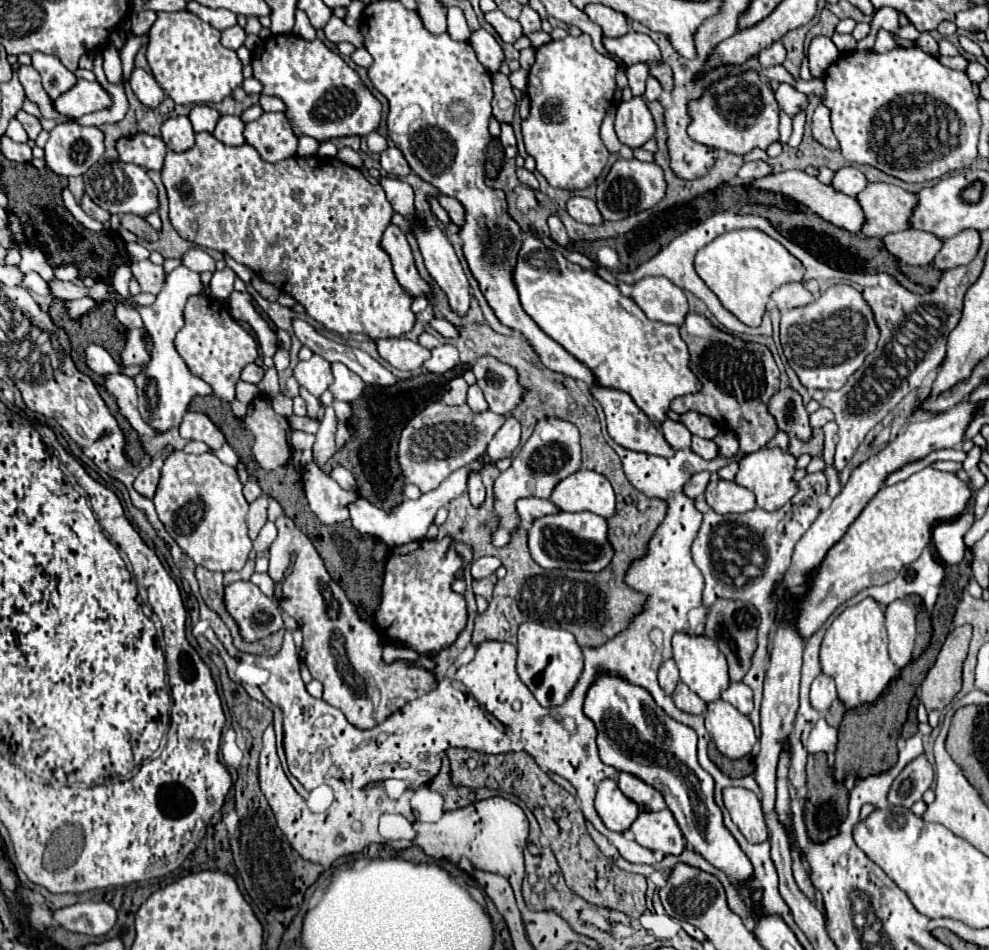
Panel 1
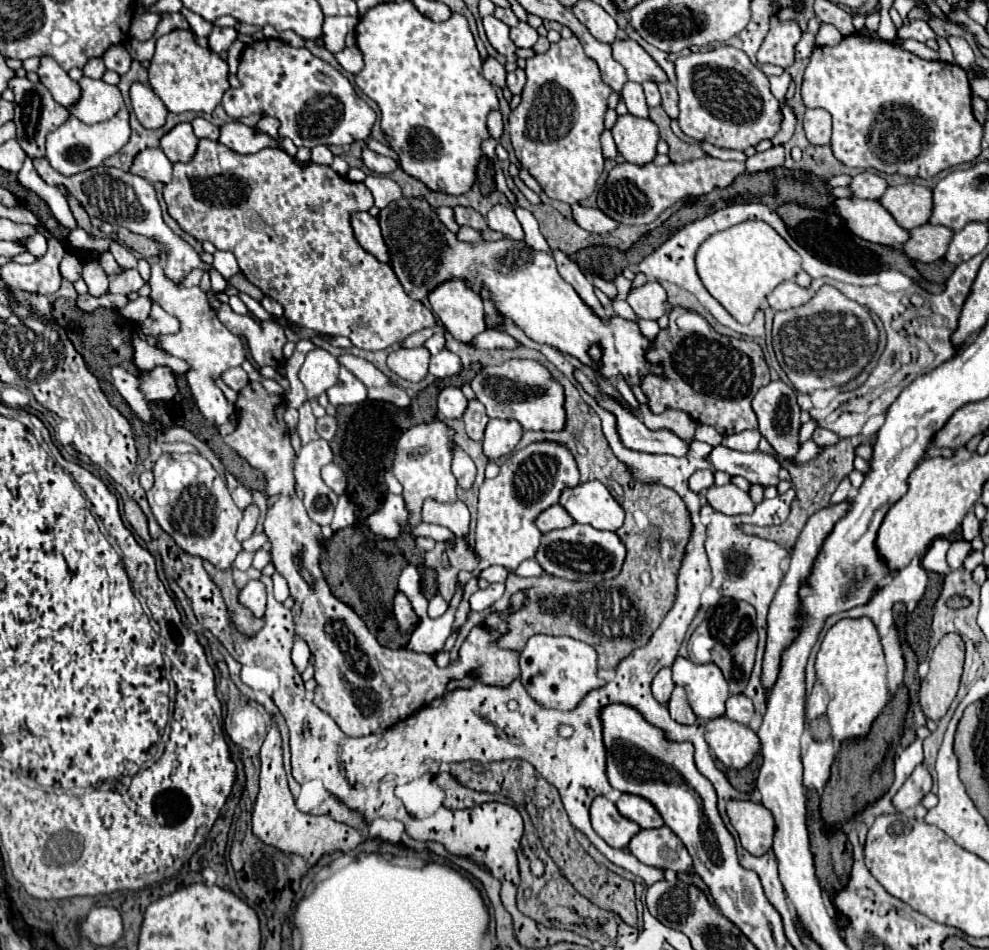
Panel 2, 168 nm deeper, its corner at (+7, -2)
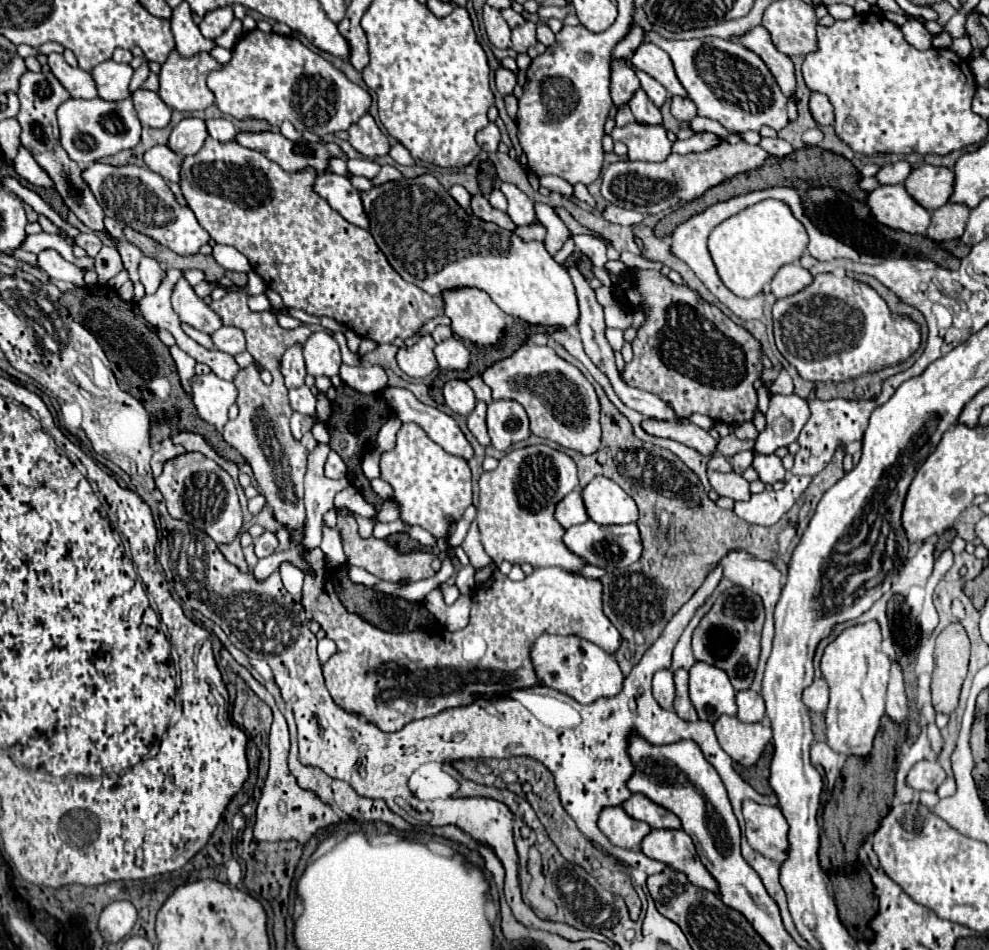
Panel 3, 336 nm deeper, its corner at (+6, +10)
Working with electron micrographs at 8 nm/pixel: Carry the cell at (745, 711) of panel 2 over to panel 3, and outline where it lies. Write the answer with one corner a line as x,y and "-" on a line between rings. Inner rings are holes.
745,689
737,691
737,717
743,723
757,723
765,717
765,705
759,693

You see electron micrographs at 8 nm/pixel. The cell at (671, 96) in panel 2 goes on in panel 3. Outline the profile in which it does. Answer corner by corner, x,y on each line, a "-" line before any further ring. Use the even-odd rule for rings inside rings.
671,97
671,115
677,121
691,121
697,115
697,109
687,97

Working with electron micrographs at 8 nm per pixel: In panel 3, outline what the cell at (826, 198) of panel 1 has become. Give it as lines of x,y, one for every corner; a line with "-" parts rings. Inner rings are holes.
883,185
867,193
867,207
871,215
891,229
905,233
925,233
931,213
917,205
903,185

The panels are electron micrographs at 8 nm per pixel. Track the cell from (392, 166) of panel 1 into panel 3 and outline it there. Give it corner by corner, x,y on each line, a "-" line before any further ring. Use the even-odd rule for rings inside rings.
367,113
349,129
349,143
363,155
363,157
381,157
389,153
389,139
381,133
373,117

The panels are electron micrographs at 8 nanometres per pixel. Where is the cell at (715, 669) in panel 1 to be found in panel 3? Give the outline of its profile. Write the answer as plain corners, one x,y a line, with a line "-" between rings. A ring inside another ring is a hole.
697,661
689,669
689,695
703,721
717,721
721,715
735,715
735,689
727,673
715,665

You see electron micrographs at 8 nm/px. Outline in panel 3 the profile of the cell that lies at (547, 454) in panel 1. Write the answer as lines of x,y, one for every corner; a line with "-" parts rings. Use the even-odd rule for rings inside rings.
529,445
523,449
513,449
507,453
495,471
485,471
479,479
479,504
477,506
477,522
481,531
481,543
487,551
487,555
501,565
503,561
509,563
531,563
533,567
561,567
565,571
577,571
585,565
581,557
569,553
561,541
563,527
555,521
553,509
561,497
565,497
569,491
573,491
579,485
577,479
577,465
575,461
549,445

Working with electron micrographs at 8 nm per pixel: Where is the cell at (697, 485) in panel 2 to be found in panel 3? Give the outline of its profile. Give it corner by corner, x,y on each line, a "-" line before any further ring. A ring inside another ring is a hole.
715,453
709,457
709,463
707,463
707,471
721,471
721,473
727,473
731,471
731,465
729,465
729,459

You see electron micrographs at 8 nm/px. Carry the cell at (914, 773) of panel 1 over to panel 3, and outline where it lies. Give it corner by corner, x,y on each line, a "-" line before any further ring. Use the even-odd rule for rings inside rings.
919,761
907,775
907,785
915,791
937,791
945,781
945,771
937,761

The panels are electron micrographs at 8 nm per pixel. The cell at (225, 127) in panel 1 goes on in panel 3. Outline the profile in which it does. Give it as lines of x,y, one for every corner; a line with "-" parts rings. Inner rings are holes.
239,131
235,141
243,147
265,153
265,157
279,163
285,171
313,167
317,169
317,173
323,173
331,155
343,157
343,151
335,143
319,145
319,143
307,143
305,139
293,143
285,139
281,133
273,133
273,131
259,131
259,133

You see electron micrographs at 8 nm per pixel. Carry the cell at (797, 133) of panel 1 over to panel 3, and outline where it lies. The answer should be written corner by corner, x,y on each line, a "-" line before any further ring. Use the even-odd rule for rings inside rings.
763,137
759,145
761,145
769,155
773,155
773,157
785,157
785,155
789,155
789,153
793,151
793,147
791,147
785,139
779,139
779,137
775,137
775,139

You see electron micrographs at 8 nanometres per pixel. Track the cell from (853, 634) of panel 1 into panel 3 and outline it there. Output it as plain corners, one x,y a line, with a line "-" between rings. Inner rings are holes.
867,621
843,629
833,643
829,643
821,657
821,673
829,683
831,701
827,707
827,745
843,755
861,755
865,757
873,747
873,737
879,729
879,719
885,713
885,691
889,683
889,657
881,651
881,629
877,621

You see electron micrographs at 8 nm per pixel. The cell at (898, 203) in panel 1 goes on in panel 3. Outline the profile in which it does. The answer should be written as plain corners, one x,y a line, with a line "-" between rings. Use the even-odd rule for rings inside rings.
923,165
913,169
903,185
921,207
933,211
949,201
953,193
953,171
947,167

